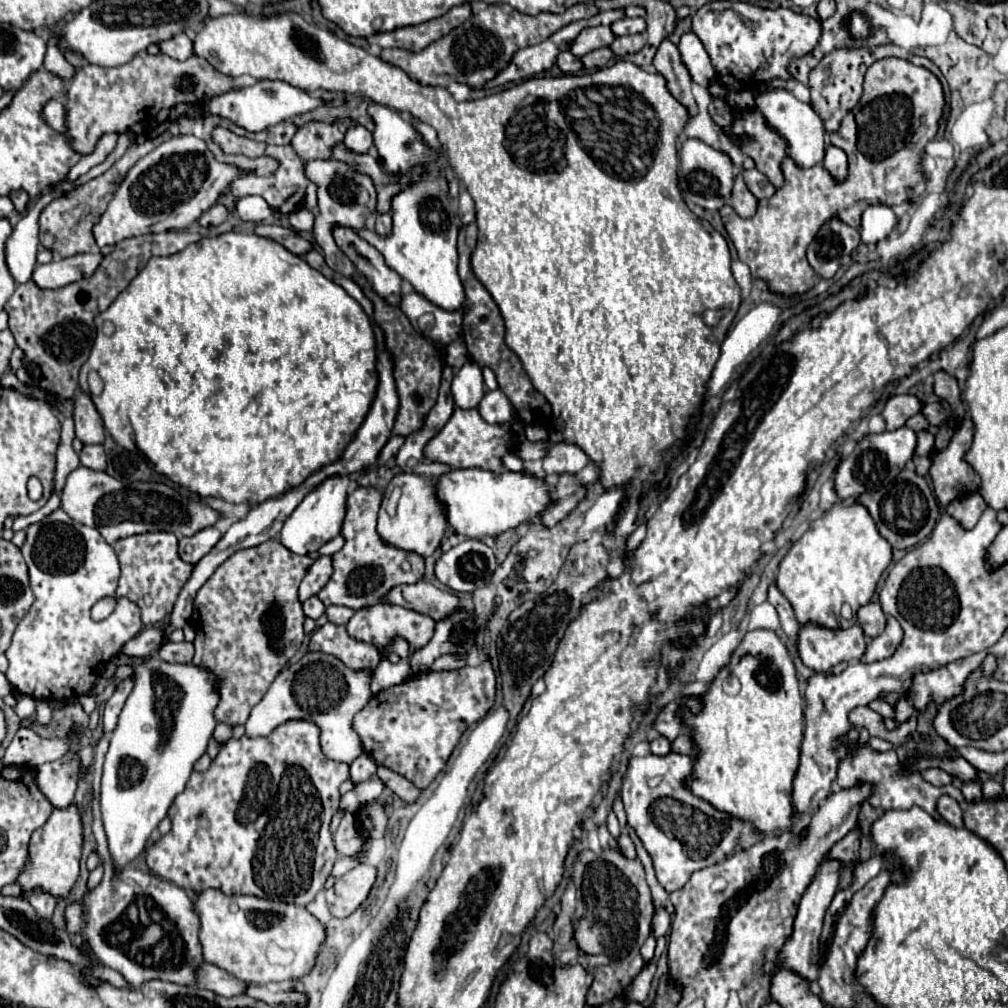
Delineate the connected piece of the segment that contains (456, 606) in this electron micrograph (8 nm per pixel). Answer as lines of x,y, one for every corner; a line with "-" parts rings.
419,581
415,585
399,585
389,591
387,601
429,615
435,621
447,619
451,611
463,609
461,599
457,595
449,593
447,589
439,589
427,581

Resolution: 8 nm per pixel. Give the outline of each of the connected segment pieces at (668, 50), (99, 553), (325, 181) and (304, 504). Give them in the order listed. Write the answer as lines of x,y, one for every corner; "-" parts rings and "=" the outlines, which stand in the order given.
663,39
663,43
659,45
659,51
655,53
653,65
667,79
667,87
669,87
671,95
689,109
691,117
695,117
697,105
691,95
691,77
689,77
689,71
685,69
685,65
681,63
677,45
673,45
669,39
=
63,509
27,527
21,553
29,567
35,601
17,625
11,647
5,653
9,659
5,675
19,693
33,699
67,701
85,695
97,683
105,663
143,627
137,603
123,597
117,599
117,607
107,619
91,619
91,607
117,591
117,555
99,531
75,523
=
329,159
329,161
307,161
305,163
305,173
307,177
319,187
317,197
319,197
319,215
315,217
315,229
313,229
313,237
315,243
323,249
325,261
327,265
343,275
343,277
351,277
355,273
353,263
349,261
349,257
335,245
333,237
331,237
331,227
337,225
345,225
345,227
355,227
361,225
361,213
365,211
365,219
367,215
371,215
375,211
375,203
377,203
377,191
373,181
367,175
359,175
357,171
349,169
345,163
=
333,475
321,481
311,493
305,495
305,499
297,505
297,509
289,515
285,521
279,539
281,543
297,553
297,555
313,555
321,545
331,541
341,533
345,505
347,505
347,491
349,491
349,477
347,475

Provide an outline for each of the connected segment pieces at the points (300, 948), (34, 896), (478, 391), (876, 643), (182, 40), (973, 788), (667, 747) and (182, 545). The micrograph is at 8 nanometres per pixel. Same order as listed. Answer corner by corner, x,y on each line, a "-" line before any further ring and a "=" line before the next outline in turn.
209,889
195,901
195,911
201,917
203,957
247,983
295,981
305,977
317,959
325,941
325,925
301,905
289,905
271,899
249,895
227,897
221,891
=
31,891
29,895
29,903
33,905
33,909
37,911
37,915
47,923
51,921
51,915
53,915
53,909
55,909
55,899
49,895
49,893
43,893
43,891
=
467,361
461,369
457,369
451,383
451,393
461,409
477,407
485,395
481,367
473,361
=
889,617
885,631
879,637
871,639
871,643
867,645
867,651
861,657
861,661
873,663
873,661
881,661
881,659
891,657
895,653
897,645
901,643
901,639
903,639
903,629
901,629
899,621
895,617
=
179,33
173,39
163,41
159,47
161,47
161,51
165,55
169,55
169,57
173,57
177,61
185,61
185,59
189,59
193,55
193,41
185,33
=
963,783
961,793
963,793
963,797
967,799
967,803
973,803
973,801
983,799
983,795
981,795
981,785
979,785
979,783
=
659,737
655,741
651,741
651,753
653,755
667,755
671,751
671,741
665,737
=
207,527
193,537
181,537
179,539
179,555
187,563
197,563
201,557
205,557
221,539
219,529

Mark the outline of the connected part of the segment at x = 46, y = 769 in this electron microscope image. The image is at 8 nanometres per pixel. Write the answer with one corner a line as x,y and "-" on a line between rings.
75,751
65,753
59,761
43,763
35,769
35,781
53,809
65,809
73,803
77,789
79,757

